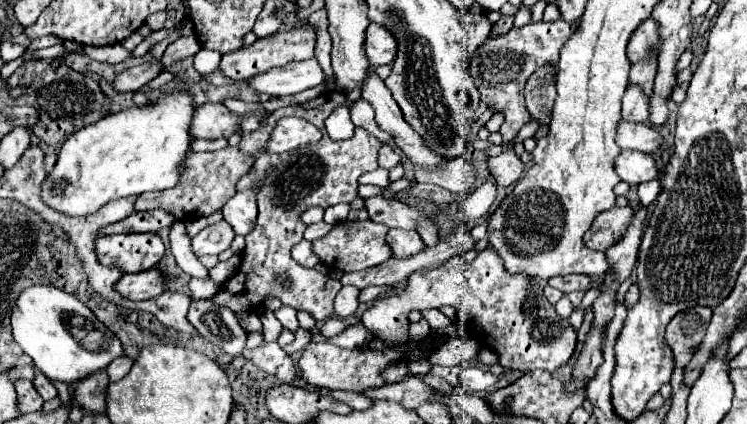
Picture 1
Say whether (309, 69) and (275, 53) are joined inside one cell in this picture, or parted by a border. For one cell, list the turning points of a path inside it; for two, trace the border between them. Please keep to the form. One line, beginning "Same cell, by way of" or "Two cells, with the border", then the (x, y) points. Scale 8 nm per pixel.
Two cells, with the border (247, 81), (255, 75), (272, 70), (273, 67), (282, 67), (292, 62), (314, 58)

